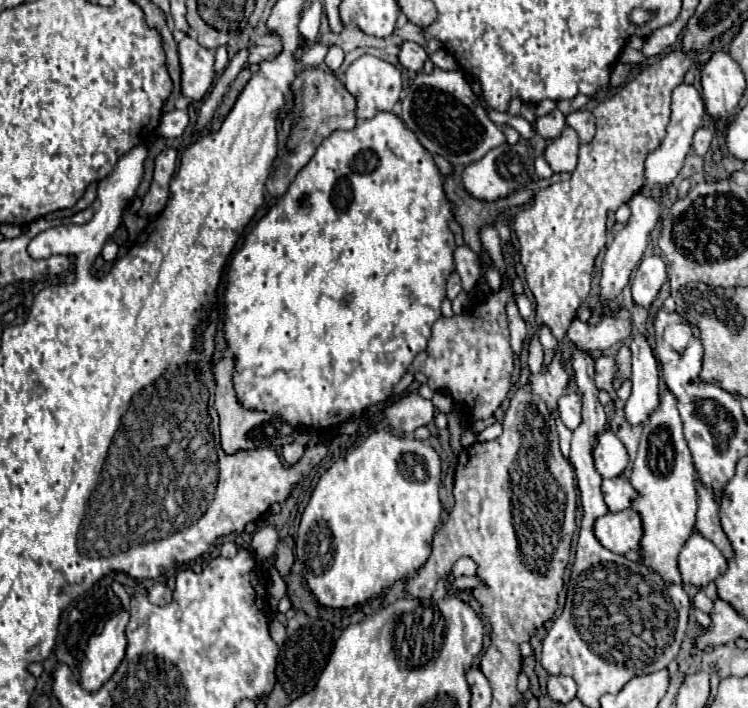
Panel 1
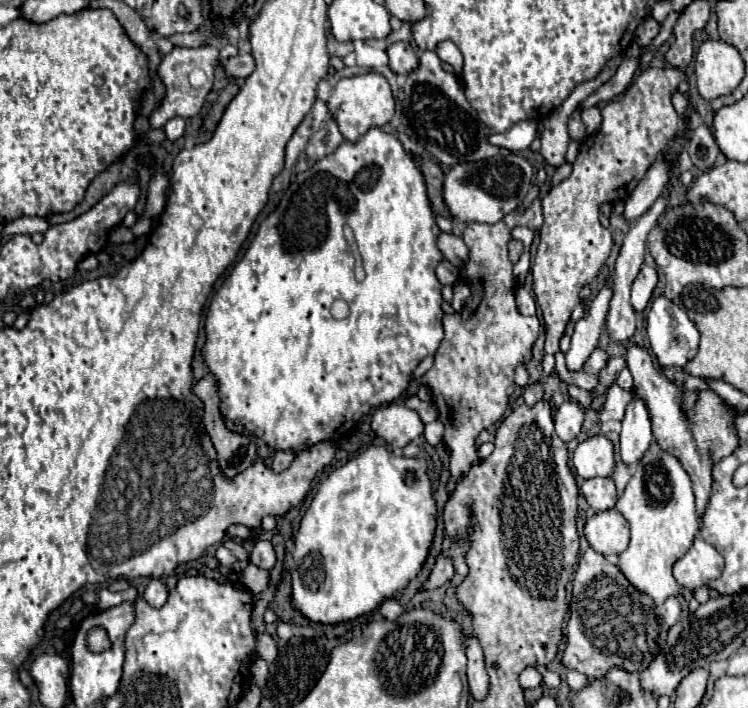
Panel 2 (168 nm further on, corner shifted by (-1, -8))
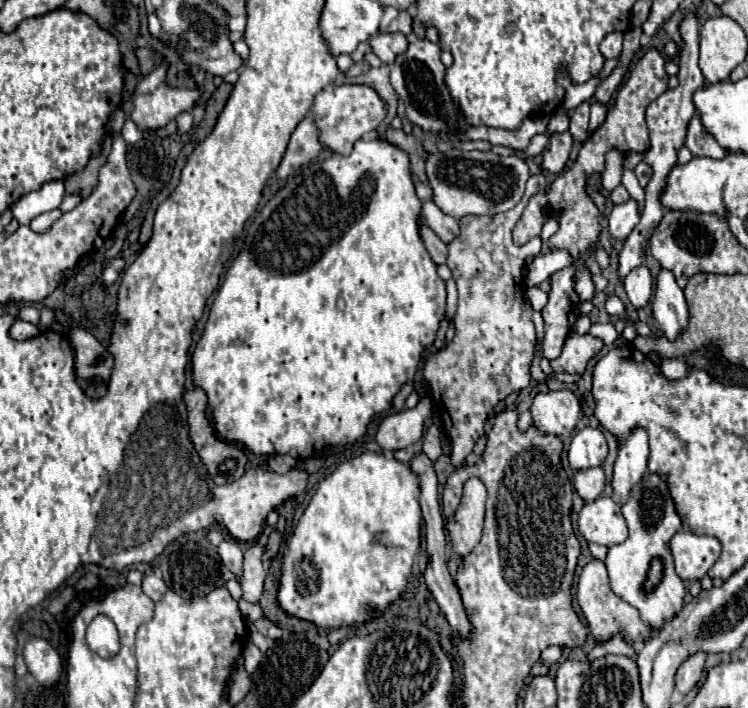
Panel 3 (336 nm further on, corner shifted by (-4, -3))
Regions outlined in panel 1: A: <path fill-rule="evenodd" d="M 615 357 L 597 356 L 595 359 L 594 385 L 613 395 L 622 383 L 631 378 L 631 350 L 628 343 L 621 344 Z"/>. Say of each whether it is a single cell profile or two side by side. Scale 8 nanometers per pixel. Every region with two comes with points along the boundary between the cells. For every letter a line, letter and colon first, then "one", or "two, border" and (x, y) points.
A: two, border (615, 357), (615, 369), (612, 379), (614, 390)

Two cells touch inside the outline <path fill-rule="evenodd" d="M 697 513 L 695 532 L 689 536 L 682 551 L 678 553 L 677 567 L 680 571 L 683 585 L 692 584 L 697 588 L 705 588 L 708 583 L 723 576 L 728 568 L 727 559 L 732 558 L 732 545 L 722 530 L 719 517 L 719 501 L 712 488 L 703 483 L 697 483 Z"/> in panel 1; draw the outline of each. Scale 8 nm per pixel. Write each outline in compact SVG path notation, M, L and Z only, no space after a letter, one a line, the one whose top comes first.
M697 483L697 496L695 532L715 544L725 558L732 558L732 545L721 528L719 501L712 488L703 483Z
M693 532L678 553L677 567L683 585L692 584L704 589L708 583L723 576L728 562L715 544Z

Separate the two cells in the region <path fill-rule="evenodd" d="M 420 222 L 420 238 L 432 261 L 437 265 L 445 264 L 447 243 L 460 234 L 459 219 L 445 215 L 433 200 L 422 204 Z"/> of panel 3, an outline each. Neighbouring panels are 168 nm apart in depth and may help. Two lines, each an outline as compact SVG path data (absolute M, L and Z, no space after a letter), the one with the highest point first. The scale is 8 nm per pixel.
M433 200L422 204L421 216L428 227L446 244L460 234L459 219L445 215Z
M423 216L419 217L419 222L420 238L424 243L424 247L428 250L430 258L432 258L432 261L437 265L445 264L448 255L447 244L444 243L430 227L428 227L428 224L424 222Z

